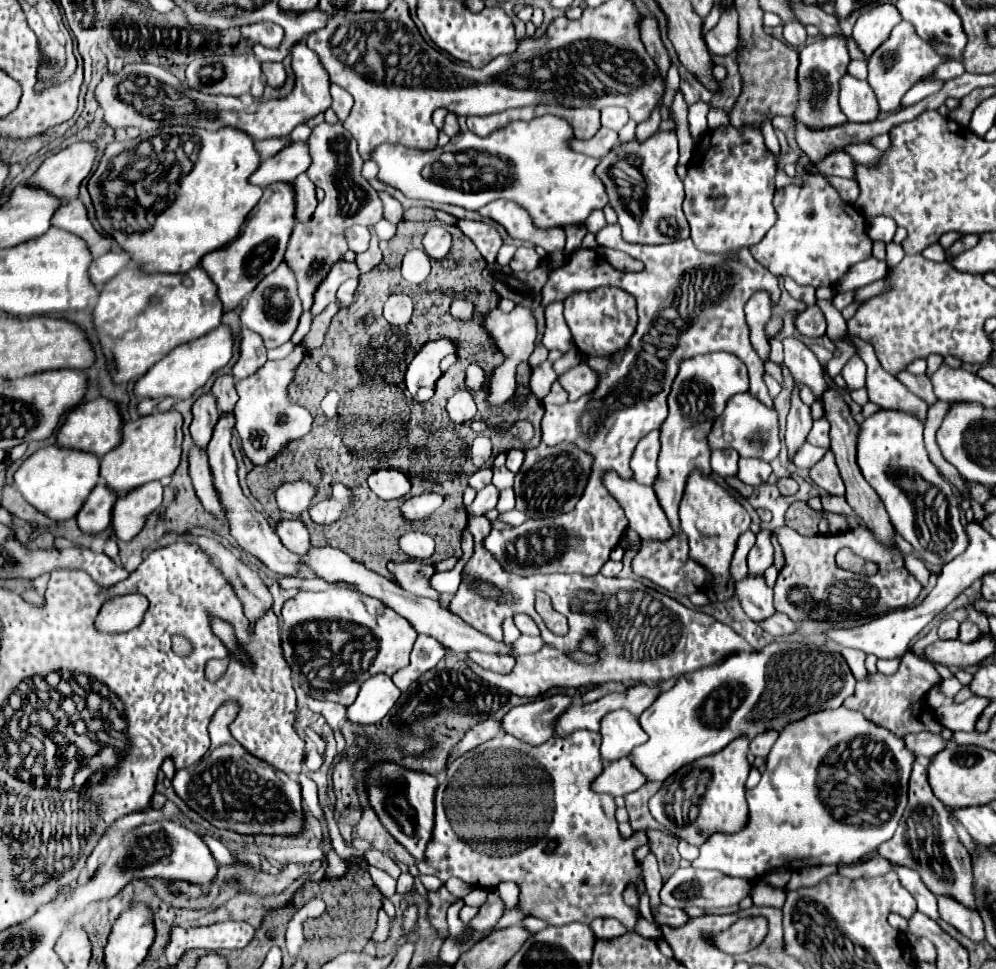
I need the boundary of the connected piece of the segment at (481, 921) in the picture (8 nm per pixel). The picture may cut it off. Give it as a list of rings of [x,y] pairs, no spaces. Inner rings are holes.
[[[492,888],[492,890],[488,892],[486,902],[480,906],[478,916],[476,916],[468,926],[470,926],[470,928],[474,928],[474,930],[480,930],[480,932],[490,930],[490,928],[500,920],[500,916],[502,916],[502,914],[504,914],[504,902],[500,900],[498,890],[496,890],[496,888]]]

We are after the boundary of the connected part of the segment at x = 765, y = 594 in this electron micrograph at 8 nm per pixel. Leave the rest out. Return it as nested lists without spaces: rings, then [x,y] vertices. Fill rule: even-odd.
[[[746,576],[744,580],[736,582],[734,596],[740,600],[742,610],[754,620],[760,622],[774,612],[772,606],[772,588],[766,584],[764,576]]]

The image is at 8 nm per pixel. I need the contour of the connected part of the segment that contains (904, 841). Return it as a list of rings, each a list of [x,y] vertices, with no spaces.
[[[918,760],[912,766],[910,788],[908,788],[908,806],[900,818],[898,830],[892,840],[880,844],[878,854],[886,858],[892,866],[908,866],[916,870],[934,896],[950,896],[966,908],[976,910],[974,904],[974,876],[972,876],[972,856],[962,846],[954,826],[950,824],[948,808],[934,796],[926,766]]]

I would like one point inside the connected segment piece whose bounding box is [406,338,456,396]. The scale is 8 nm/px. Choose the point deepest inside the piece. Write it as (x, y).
(424, 370)

